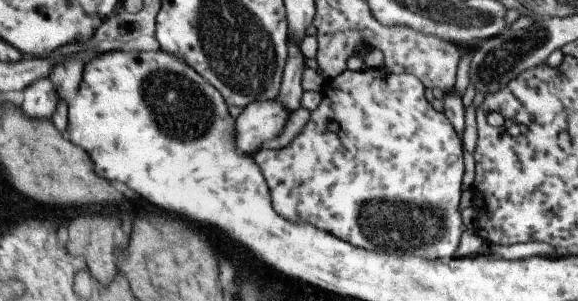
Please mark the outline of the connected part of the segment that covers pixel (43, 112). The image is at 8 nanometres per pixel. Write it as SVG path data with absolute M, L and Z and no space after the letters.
M49 77L39 78L21 90L25 115L51 117L59 98L51 83Z

